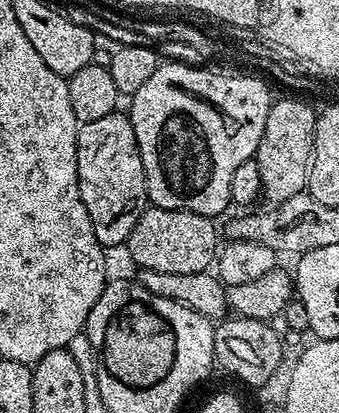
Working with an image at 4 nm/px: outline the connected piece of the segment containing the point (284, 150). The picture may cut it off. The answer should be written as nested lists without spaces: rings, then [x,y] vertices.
[[[300,97],[277,98],[266,117],[266,129],[262,129],[262,141],[254,156],[258,165],[261,196],[275,205],[301,194],[308,185],[308,170],[312,164],[312,142],[316,136],[317,108],[303,103]]]

